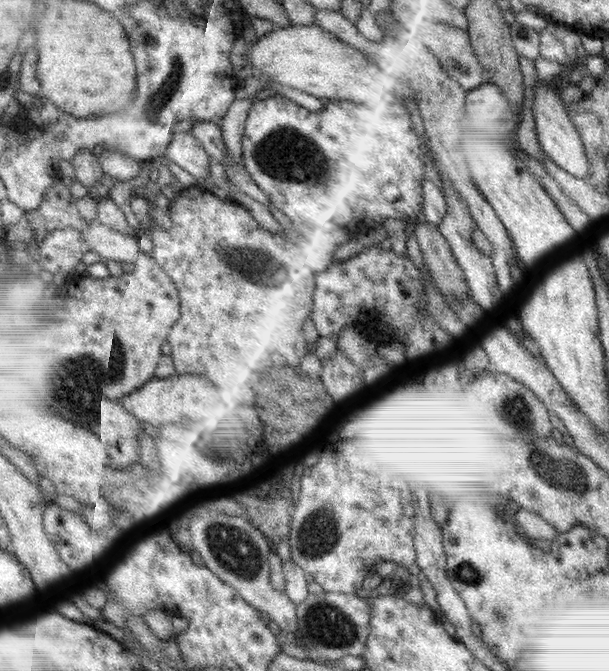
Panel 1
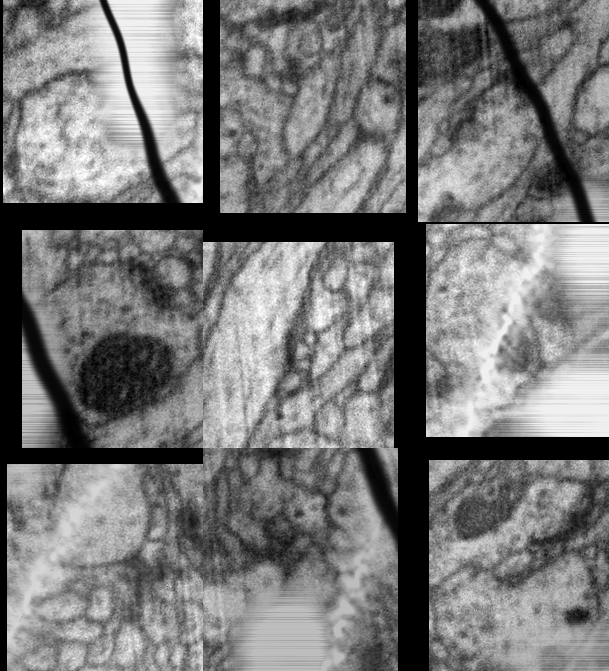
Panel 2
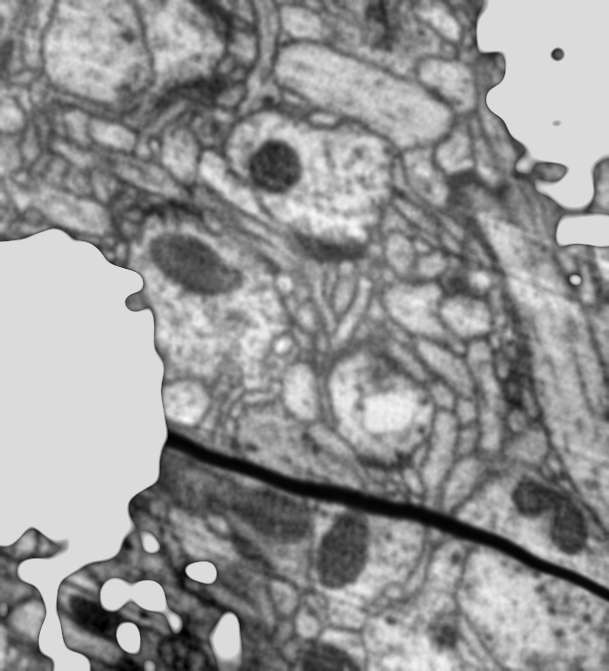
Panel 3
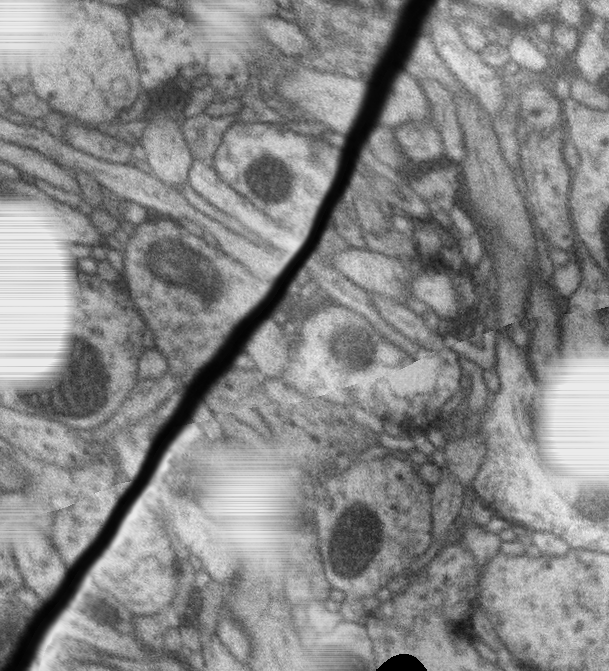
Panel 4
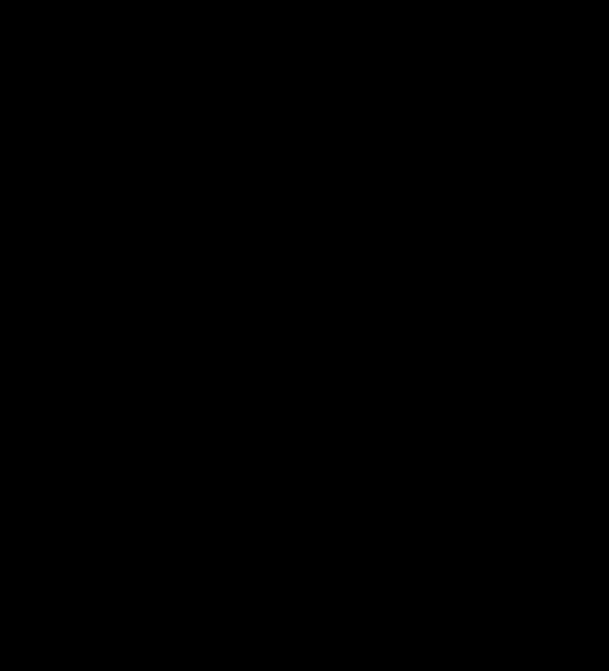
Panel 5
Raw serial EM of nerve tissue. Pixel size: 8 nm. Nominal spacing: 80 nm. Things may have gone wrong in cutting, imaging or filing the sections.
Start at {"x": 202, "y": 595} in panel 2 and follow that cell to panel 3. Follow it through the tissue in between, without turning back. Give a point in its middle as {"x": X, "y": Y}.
{"x": 9, "y": 117}

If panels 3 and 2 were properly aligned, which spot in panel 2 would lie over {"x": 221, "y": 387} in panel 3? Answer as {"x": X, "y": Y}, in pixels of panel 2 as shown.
{"x": 389, "y": 589}

